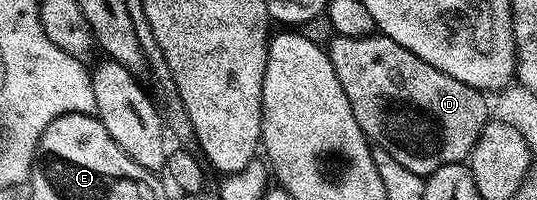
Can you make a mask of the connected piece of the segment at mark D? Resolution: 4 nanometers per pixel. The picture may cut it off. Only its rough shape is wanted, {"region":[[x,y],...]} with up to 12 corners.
{"region":[[334,35],[373,146],[423,177],[469,160],[483,92],[387,35]]}

